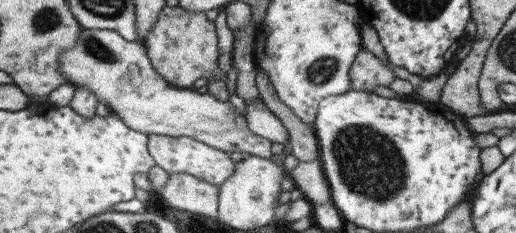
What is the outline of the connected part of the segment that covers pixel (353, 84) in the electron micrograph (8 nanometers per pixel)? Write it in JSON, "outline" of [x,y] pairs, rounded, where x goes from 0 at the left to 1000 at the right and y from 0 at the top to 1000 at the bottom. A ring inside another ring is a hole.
{"outline":[[[700,206],[674,296],[676,386],[719,395],[727,369],[752,373],[767,335],[725,232]]]}

